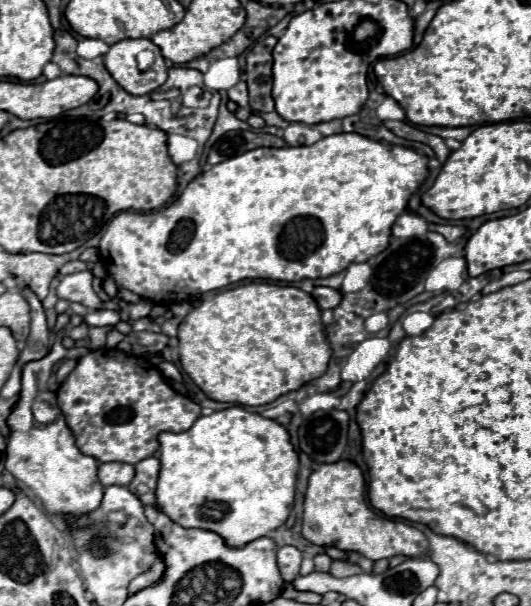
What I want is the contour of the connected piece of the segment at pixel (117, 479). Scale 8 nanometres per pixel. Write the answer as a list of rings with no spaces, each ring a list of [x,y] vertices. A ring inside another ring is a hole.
[[[109,462],[109,464],[99,464],[99,482],[103,486],[129,486],[135,476],[135,468],[131,464],[123,462]]]

